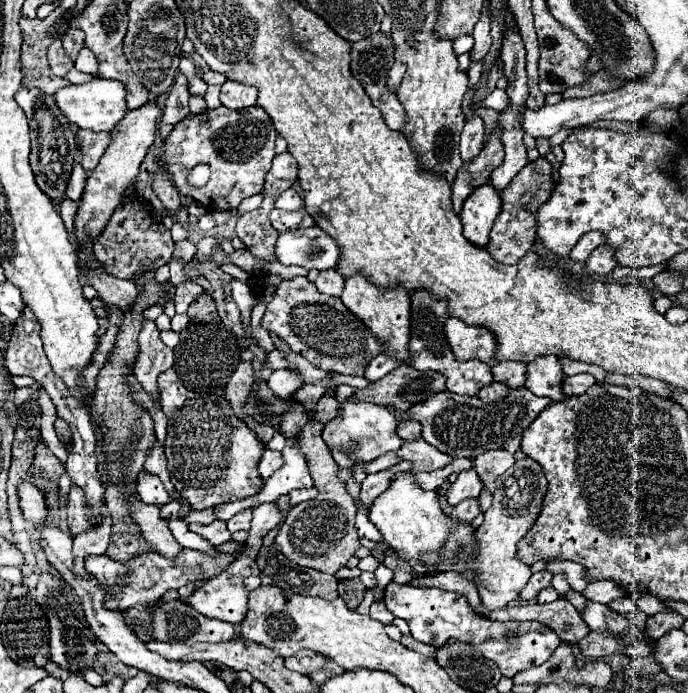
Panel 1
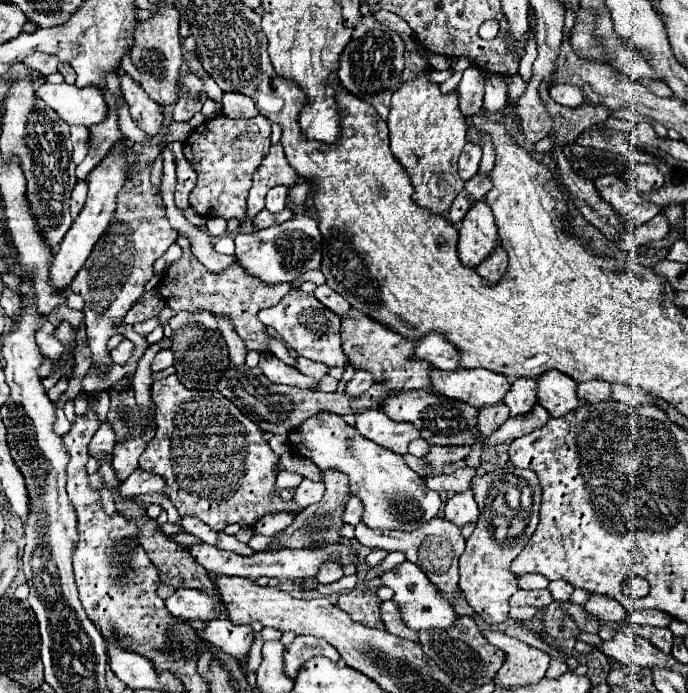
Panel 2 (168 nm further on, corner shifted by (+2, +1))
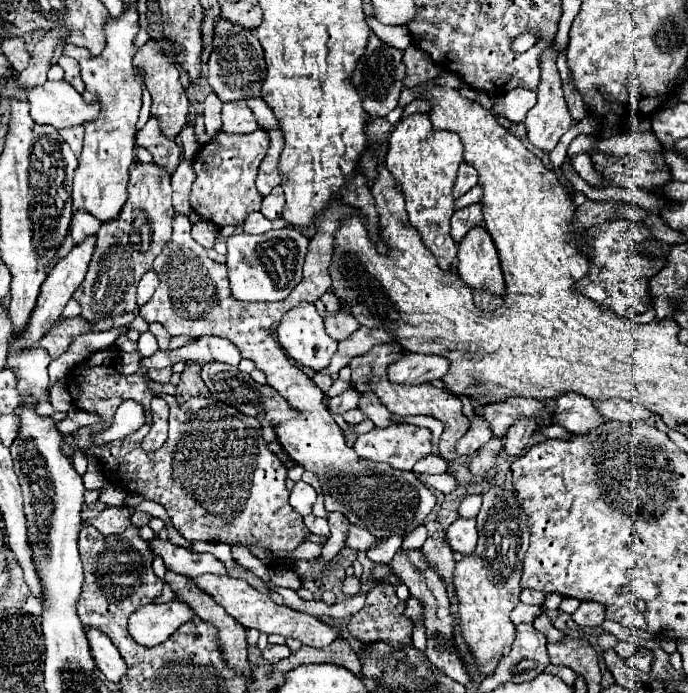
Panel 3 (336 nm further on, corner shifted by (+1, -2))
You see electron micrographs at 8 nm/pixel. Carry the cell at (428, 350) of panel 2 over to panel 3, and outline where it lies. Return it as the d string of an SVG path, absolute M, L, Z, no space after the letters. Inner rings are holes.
M404 354L388 366L388 378L396 384L420 384L444 378L450 362L438 354Z

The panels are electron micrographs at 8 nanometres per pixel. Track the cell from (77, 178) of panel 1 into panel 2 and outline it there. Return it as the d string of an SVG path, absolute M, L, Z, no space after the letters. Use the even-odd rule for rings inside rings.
M79 181L71 193L71 217L77 217L81 213L85 199L87 199L87 185Z

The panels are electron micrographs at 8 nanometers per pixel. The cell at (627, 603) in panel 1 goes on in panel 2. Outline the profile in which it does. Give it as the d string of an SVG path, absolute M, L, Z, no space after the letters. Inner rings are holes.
M593 593L585 603L583 603L585 611L589 615L593 615L599 621L623 621L627 617L627 611L621 607L621 603L617 603L615 599L609 599L607 595L597 595Z

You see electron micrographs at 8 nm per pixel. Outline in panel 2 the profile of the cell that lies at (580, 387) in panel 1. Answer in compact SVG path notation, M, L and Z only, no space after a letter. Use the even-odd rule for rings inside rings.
M605 381L579 383L577 395L579 395L579 399L583 399L583 401L587 401L587 403L601 403L601 401L613 399L613 395L611 395L611 385L605 383Z

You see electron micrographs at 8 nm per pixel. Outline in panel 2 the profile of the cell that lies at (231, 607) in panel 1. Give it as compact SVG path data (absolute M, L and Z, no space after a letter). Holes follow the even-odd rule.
M177 589L169 599L165 599L165 607L177 619L219 619L227 615L225 603L221 595L207 595L197 589Z

